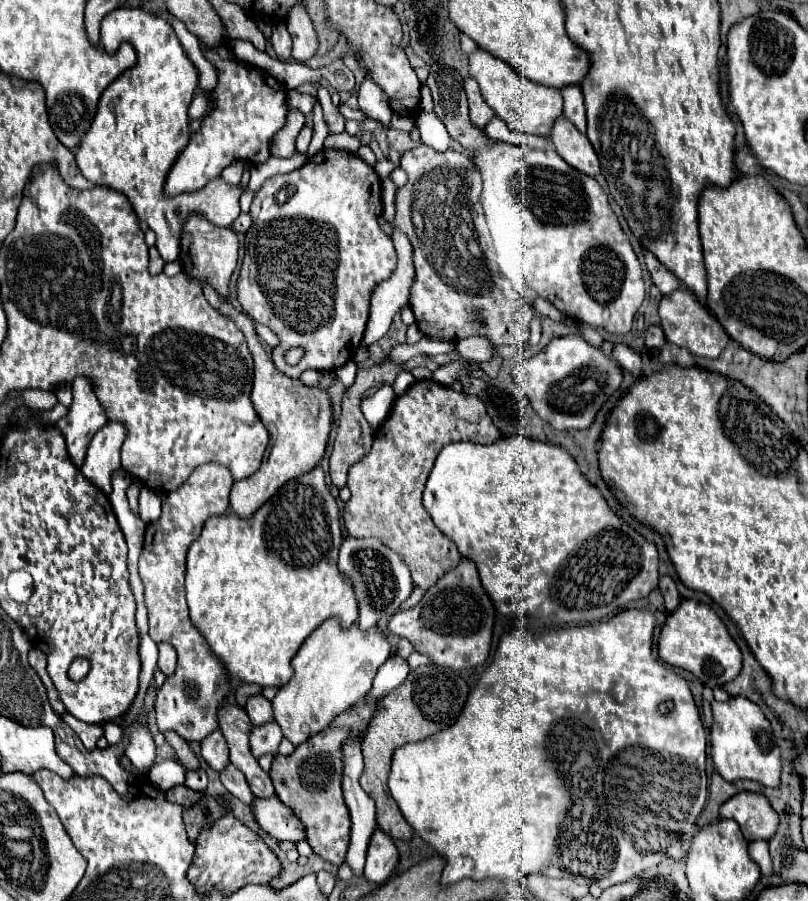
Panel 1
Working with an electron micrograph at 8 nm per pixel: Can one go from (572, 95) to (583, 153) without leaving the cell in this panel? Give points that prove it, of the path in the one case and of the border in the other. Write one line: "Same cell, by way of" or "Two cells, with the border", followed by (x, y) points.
Two cells, with the border (563, 115), (579, 132), (586, 133)

